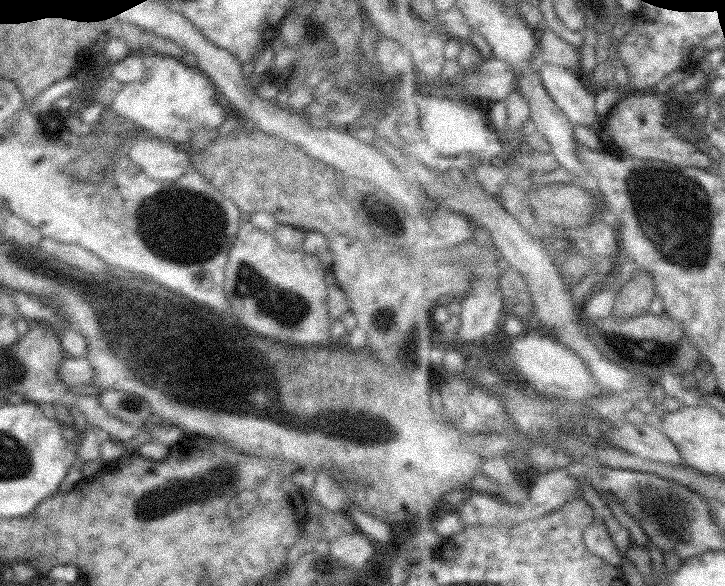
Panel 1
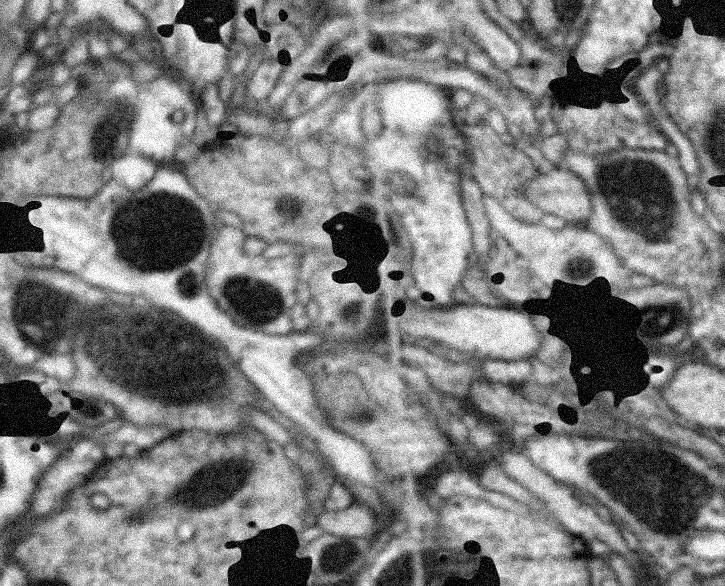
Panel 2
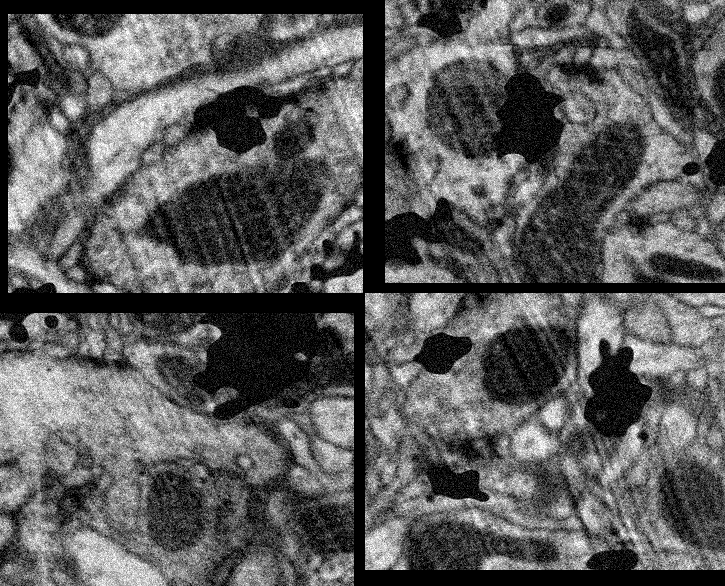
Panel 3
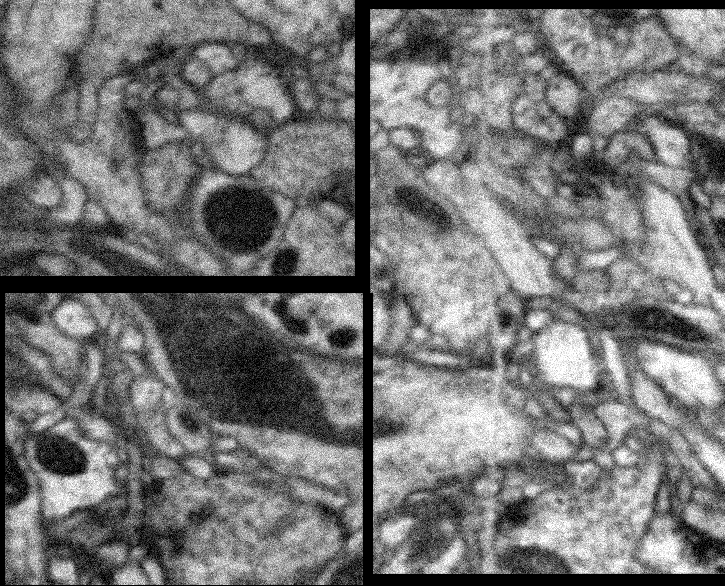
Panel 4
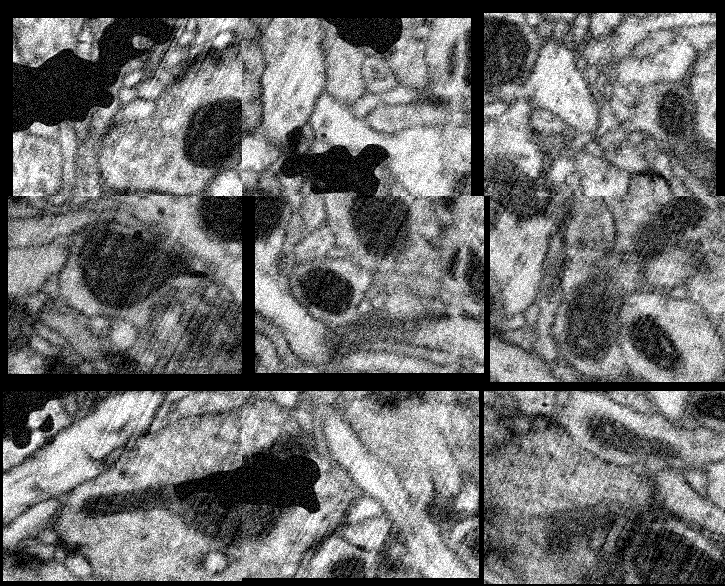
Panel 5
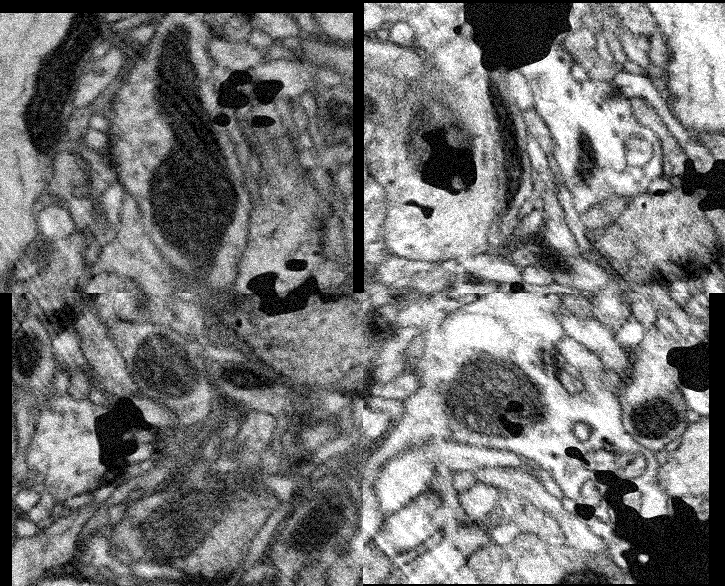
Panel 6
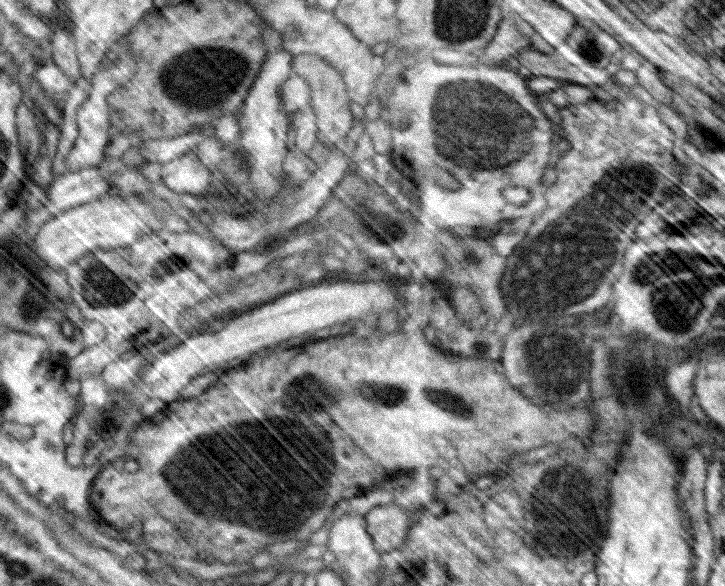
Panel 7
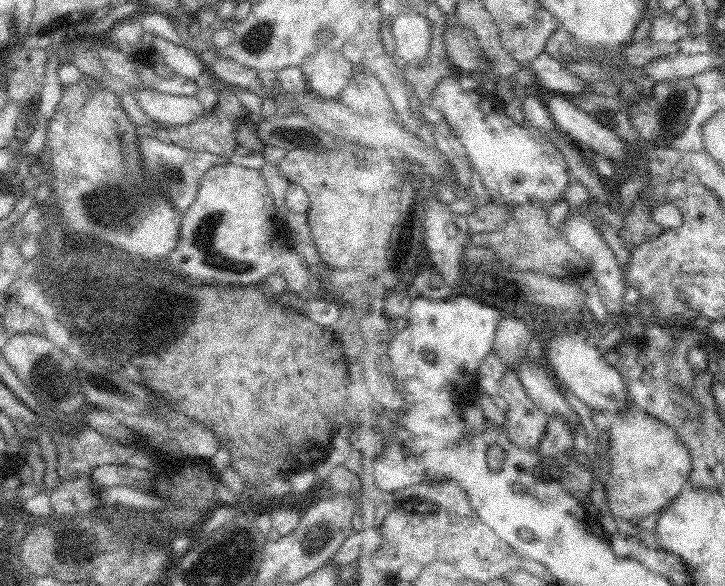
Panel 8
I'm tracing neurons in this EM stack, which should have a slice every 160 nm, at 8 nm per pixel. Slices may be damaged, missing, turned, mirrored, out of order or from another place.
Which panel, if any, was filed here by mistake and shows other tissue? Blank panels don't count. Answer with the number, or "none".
none

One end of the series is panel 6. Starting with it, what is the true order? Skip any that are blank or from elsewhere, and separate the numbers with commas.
6, 8, 4, 1, 2, 5, 3, 7

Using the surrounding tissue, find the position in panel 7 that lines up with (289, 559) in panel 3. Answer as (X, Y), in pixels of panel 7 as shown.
(675, 555)

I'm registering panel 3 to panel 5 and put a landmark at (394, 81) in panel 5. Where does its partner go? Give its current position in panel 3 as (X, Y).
(695, 300)

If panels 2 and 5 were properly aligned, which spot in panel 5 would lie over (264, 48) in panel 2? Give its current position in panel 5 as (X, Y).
(358, 83)

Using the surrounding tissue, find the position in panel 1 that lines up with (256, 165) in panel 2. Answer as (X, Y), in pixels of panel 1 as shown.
(283, 166)

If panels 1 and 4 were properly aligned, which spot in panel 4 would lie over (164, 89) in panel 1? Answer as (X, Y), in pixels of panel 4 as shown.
(232, 77)

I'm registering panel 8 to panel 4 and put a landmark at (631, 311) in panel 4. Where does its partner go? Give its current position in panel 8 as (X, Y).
(508, 284)

